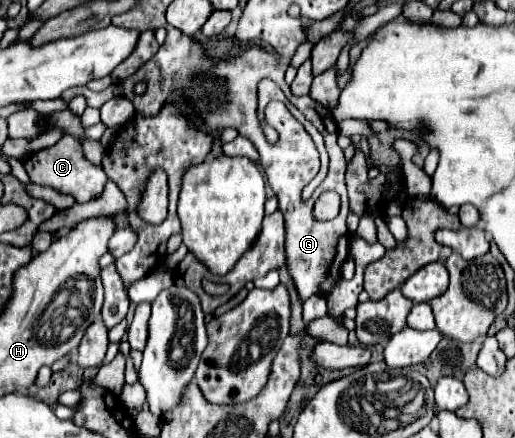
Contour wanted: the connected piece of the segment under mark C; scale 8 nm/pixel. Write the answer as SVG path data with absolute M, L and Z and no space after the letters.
M63 135L53 147L41 149L37 153L33 153L33 157L27 157L23 161L27 175L31 179L31 183L39 183L45 187L51 187L59 193L67 193L73 195L75 199L79 199L79 203L83 201L91 201L93 197L101 195L107 175L103 173L101 167L91 165L85 157L83 157L83 149L81 149L81 141L73 135Z

